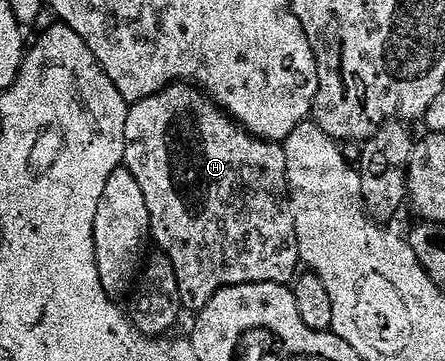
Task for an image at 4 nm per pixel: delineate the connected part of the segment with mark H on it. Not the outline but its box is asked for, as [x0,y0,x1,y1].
[123,83,301,313]

